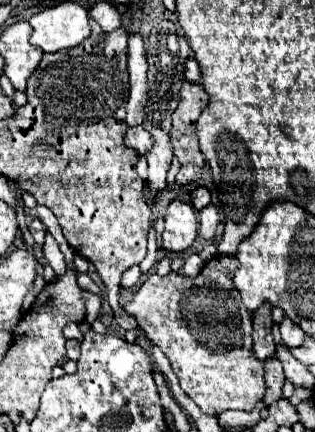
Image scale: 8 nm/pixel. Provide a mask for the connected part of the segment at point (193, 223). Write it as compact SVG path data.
M172 200L164 216L164 250L174 254L186 252L198 236L198 226L198 212L190 204Z

